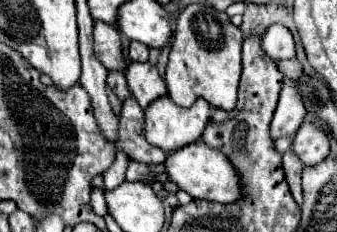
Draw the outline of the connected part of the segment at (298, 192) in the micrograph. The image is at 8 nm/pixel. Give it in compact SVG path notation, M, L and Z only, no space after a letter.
M288 150L282 156L282 168L286 174L286 182L290 186L290 194L294 196L296 204L302 202L302 186L300 186L300 174L302 174L302 162L292 154L292 150Z

